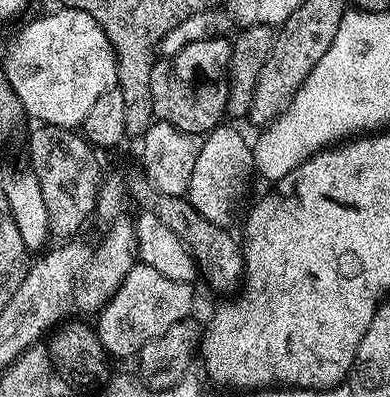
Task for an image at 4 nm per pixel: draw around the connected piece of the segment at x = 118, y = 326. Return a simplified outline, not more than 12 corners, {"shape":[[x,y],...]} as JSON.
{"shape":[[140,261],[96,316],[114,360],[192,316],[192,283]]}

